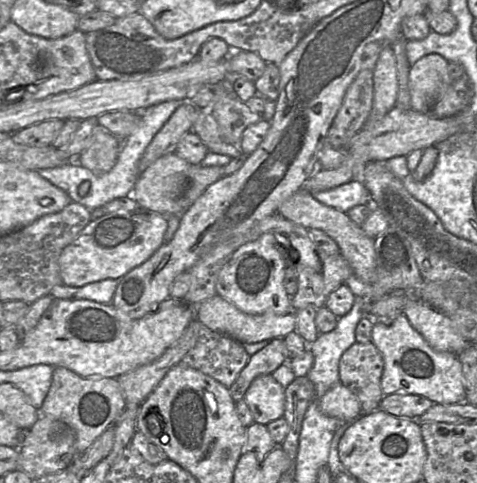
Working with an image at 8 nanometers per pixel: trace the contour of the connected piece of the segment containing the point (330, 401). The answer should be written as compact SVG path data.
M341 382L335 383L319 399L321 412L342 422L352 423L364 414L356 395Z

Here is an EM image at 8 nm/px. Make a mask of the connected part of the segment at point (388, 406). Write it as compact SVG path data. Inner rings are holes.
M394 393L384 396L379 409L402 418L420 417L434 405L428 398L409 393Z

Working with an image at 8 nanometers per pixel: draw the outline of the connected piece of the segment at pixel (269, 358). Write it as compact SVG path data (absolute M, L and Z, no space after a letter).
M275 338L250 356L247 365L229 387L230 395L236 403L243 399L251 382L260 375L272 374L287 360L287 349L283 338Z

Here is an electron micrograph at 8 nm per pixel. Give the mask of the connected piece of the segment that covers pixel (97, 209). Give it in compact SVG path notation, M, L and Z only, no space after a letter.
M170 100L149 106L138 113L139 122L135 130L127 137L122 144L117 161L113 168L105 174L96 175L84 168L78 161L73 160L62 166L37 170L38 173L54 186L65 191L72 202L79 203L89 210L93 210L91 220L95 220L107 214L103 208L111 201L132 196L134 186L139 177L140 160L158 131L169 120L172 114L180 107L184 100Z

